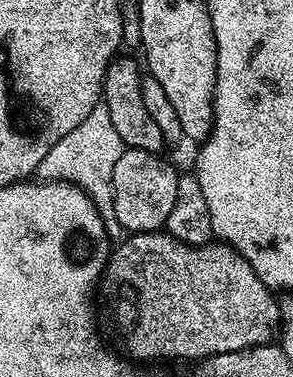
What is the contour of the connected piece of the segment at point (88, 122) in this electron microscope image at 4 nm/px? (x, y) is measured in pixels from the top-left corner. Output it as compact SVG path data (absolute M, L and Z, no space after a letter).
M100 103L81 119L81 123L77 123L77 127L73 127L73 131L69 131L69 135L53 143L49 155L41 159L37 173L49 181L70 181L73 185L80 185L90 195L104 222L111 223L115 221L113 167L117 167L117 159L121 159L124 148L121 135L117 135L109 119L109 111Z

